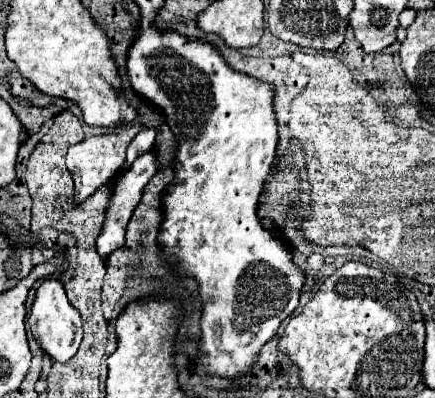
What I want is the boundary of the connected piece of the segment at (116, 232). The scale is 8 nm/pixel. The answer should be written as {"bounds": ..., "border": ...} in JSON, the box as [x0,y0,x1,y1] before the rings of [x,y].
{"bounds":[97,155,159,259],"border":[[[143,155],[139,157],[131,167],[127,167],[121,173],[121,179],[115,183],[115,193],[111,197],[111,205],[107,209],[107,219],[103,223],[103,229],[97,237],[97,253],[105,259],[107,255],[111,255],[115,249],[119,249],[125,243],[125,229],[127,223],[135,211],[135,207],[139,205],[139,199],[143,197],[143,187],[151,181],[151,177],[155,175],[155,171],[159,171],[159,157],[157,155]]]}

